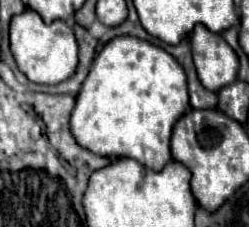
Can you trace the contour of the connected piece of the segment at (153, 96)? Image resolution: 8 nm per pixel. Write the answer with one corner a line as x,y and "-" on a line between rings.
116,37
96,55
86,81
76,97
76,107
70,117
70,131
80,147
88,149
90,153
120,159
130,157
140,165
160,171
168,161
170,155
170,137
174,123
190,109
188,103
188,87
184,69
176,63
176,59
166,53
164,49
142,41
138,37

